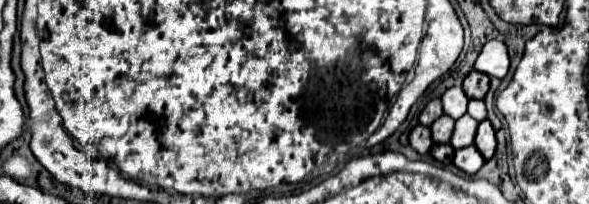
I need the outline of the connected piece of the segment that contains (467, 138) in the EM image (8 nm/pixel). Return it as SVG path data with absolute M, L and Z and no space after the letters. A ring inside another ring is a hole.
M463 115L461 119L455 121L455 131L451 137L451 145L453 149L463 149L473 145L475 141L475 133L477 133L477 121L471 115Z

